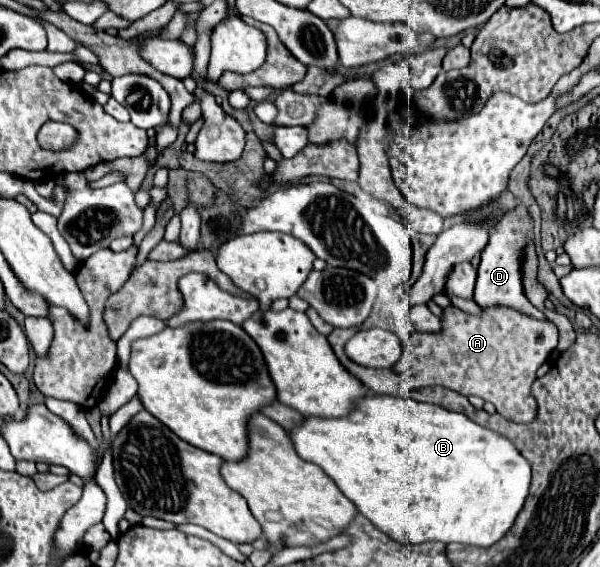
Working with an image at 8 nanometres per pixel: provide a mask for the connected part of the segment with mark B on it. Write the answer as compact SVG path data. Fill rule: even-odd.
M374 394L374 396L362 398L358 402L358 408L344 418L306 418L304 424L300 424L300 428L294 428L290 432L290 438L292 438L294 448L296 448L300 458L320 466L336 482L336 486L342 490L342 494L356 504L360 514L364 514L370 522L376 524L376 528L380 528L382 532L386 532L390 538L398 540L400 544L422 544L422 542L452 544L452 542L458 542L458 544L488 548L488 546L492 546L492 544L496 544L498 540L504 538L504 534L508 532L508 528L512 528L512 524L516 522L516 516L524 508L524 502L526 502L526 496L528 496L528 490L530 490L530 464L498 432L492 432L490 428L474 424L464 414L450 412L450 410L440 407L442 406L436 406L436 404L420 404L412 398Z

